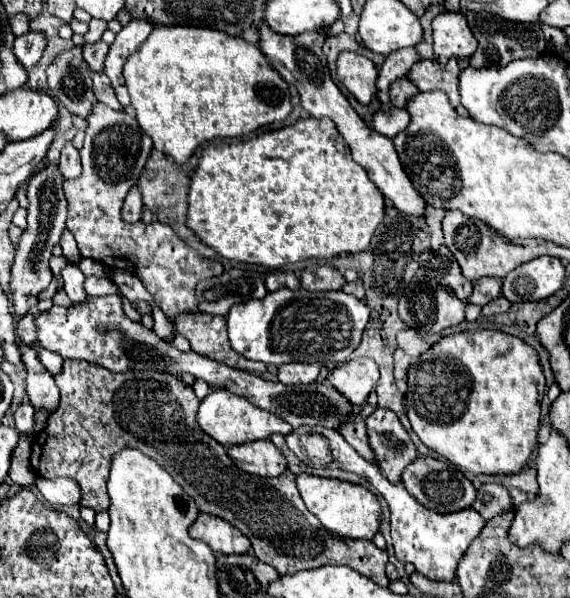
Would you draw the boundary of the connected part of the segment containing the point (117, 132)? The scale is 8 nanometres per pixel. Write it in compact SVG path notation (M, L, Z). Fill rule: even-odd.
M96 103L88 117L84 147L80 149L84 171L78 179L64 181L64 193L68 199L66 227L74 235L82 257L90 257L108 269L118 267L132 271L154 297L154 303L176 321L182 313L202 313L194 289L198 281L220 275L222 263L202 257L198 251L188 247L174 229L160 221L122 221L120 209L132 187L132 173L142 171L150 151L152 139L138 127L136 117ZM124 261L128 261L128 267L124 267Z

